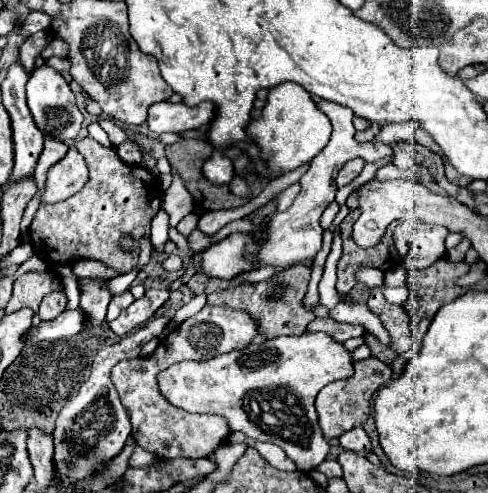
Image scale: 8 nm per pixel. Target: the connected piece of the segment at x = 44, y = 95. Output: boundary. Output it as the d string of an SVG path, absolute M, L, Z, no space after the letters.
M43 64L41 68L33 70L33 74L27 82L27 106L31 110L35 126L39 126L39 130L47 138L55 138L55 140L61 140L61 142L71 142L71 140L77 138L77 134L81 130L83 114L79 112L79 108L75 104L75 96L71 92L69 84L51 66Z

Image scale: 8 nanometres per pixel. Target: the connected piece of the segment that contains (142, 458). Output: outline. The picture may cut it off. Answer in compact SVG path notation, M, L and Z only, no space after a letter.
M135 446L135 450L133 450L133 454L131 454L131 458L129 458L129 466L133 466L133 468L139 468L139 466L147 466L147 464L153 464L157 458L155 458L155 454L147 454L141 446Z

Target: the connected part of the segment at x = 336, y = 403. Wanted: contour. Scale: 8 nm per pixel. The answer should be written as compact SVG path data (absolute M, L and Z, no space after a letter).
M373 356L367 360L361 360L361 362L353 362L353 366L355 366L355 374L351 378L335 380L317 394L315 408L317 408L317 416L319 416L319 426L327 440L339 438L343 432L347 432L355 426L361 426L369 416L369 406L371 406L375 392L385 382L391 380L391 368Z

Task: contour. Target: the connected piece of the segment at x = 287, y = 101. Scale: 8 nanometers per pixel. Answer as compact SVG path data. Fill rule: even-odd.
M285 82L269 90L263 114L251 120L245 132L263 154L261 160L267 162L273 176L281 176L303 164L309 164L327 146L331 124L321 110L315 110L315 102L307 90L295 82Z

